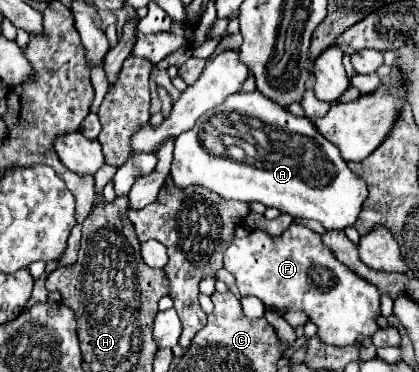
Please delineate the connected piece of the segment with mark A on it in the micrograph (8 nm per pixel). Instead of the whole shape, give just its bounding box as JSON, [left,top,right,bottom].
[170,90,368,230]

